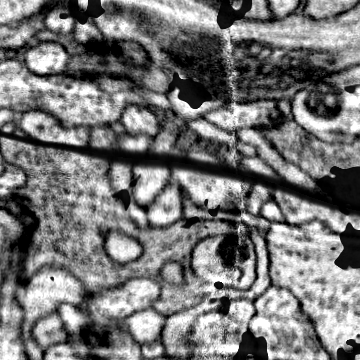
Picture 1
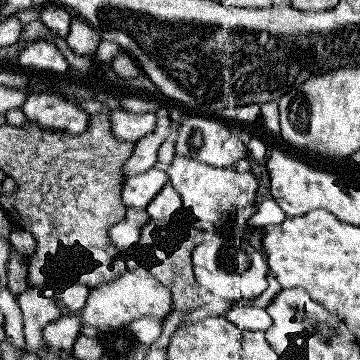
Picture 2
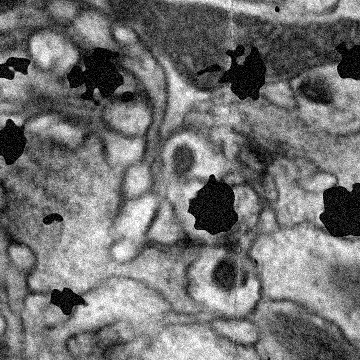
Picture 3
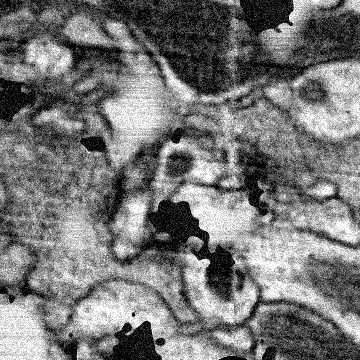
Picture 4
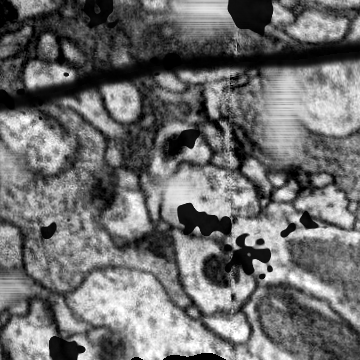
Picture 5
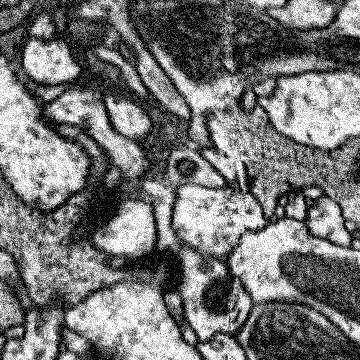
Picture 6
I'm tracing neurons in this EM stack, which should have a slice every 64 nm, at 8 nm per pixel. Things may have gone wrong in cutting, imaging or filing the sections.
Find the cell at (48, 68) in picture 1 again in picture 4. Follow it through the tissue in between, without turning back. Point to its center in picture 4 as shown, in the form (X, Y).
(49, 58)

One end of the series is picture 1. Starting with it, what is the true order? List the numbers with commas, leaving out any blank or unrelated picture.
1, 2, 3, 4, 5, 6

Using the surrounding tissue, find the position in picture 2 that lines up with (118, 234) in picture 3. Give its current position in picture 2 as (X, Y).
(120, 211)

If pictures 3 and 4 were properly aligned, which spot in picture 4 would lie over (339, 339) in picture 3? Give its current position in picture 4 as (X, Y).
(334, 337)

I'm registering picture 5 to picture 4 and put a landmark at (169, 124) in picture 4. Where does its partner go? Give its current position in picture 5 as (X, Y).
(165, 104)

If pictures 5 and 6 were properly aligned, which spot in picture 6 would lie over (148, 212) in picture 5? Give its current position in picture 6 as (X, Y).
(157, 220)

